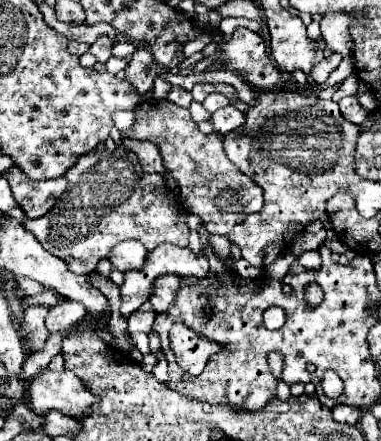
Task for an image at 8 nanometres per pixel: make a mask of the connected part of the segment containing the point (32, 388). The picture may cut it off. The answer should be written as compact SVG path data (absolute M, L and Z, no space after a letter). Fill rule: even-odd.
M45 369L29 383L27 405L37 415L55 409L69 417L87 417L95 405L95 395L87 391L73 371Z

